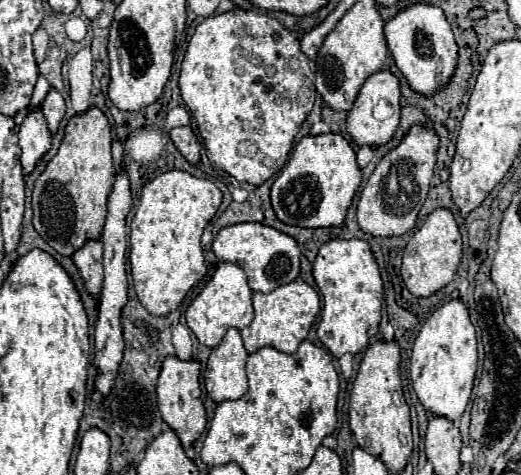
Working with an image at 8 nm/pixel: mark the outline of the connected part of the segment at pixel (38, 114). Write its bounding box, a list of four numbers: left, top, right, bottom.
[19,107,51,173]

